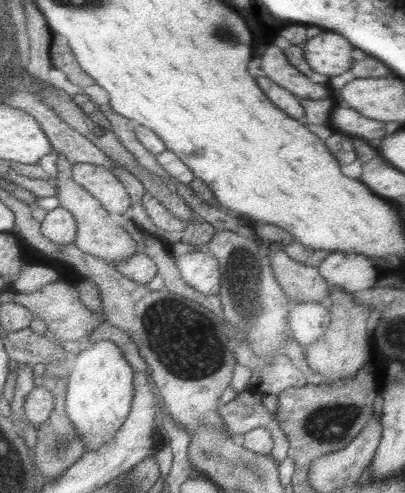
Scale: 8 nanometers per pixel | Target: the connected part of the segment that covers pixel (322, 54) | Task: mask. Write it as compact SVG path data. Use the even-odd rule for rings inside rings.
M332 31L320 35L310 33L308 41L302 47L304 47L302 51L306 65L318 75L326 75L326 77L342 75L344 71L350 71L354 63L350 57L350 53L354 51L350 41L344 35Z

